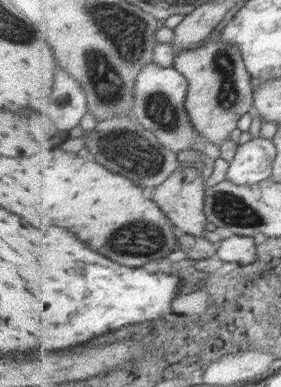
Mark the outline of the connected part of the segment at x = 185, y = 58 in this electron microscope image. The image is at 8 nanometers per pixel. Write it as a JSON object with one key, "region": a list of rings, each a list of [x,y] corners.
{"region":[[[219,36],[217,40],[207,41],[199,47],[176,52],[173,65],[190,80],[186,106],[193,125],[207,141],[220,148],[240,127],[242,117],[252,111],[256,102],[253,76],[246,66],[242,49]]]}

